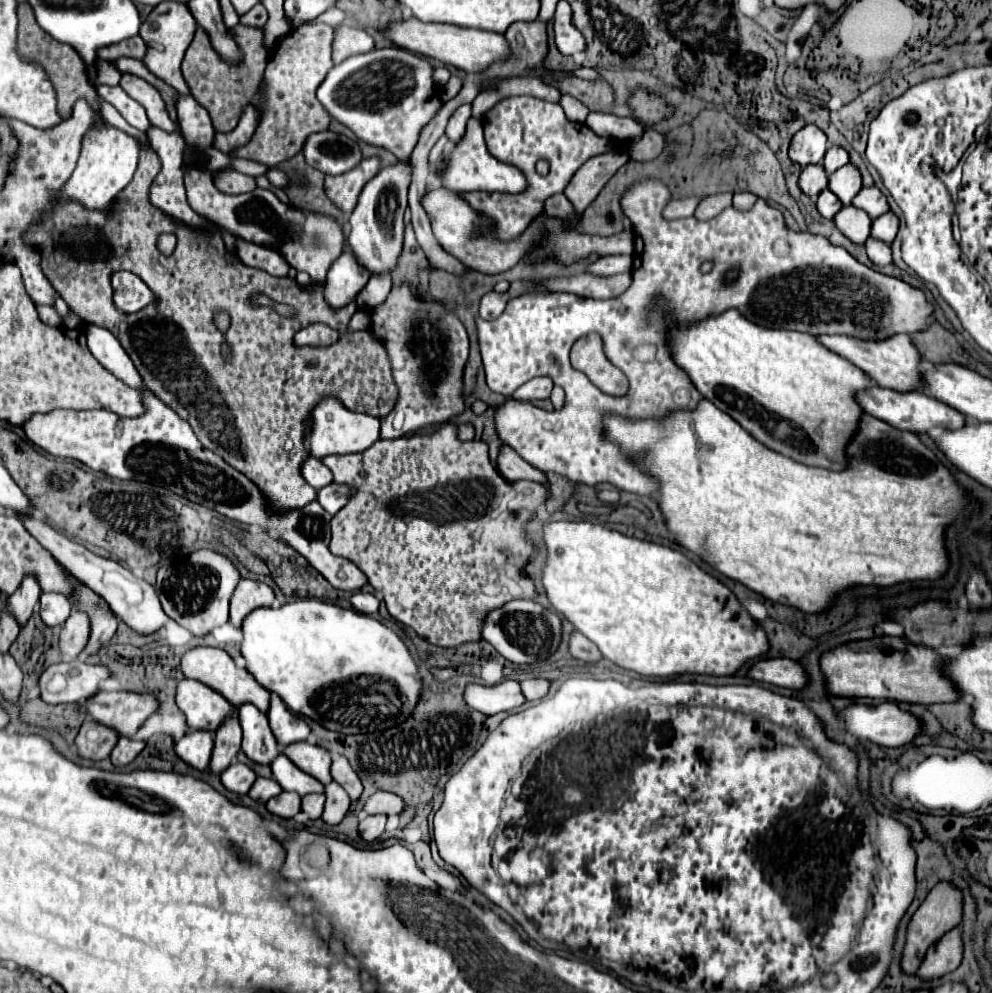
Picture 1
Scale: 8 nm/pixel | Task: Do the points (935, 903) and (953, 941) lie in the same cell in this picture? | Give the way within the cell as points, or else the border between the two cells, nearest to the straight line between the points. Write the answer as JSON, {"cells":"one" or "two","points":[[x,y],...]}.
{"cells":"two","points":[[916,974],[921,963],[924,961],[929,947],[936,943],[937,939],[940,939],[945,933],[952,931],[953,927],[960,925]]}

